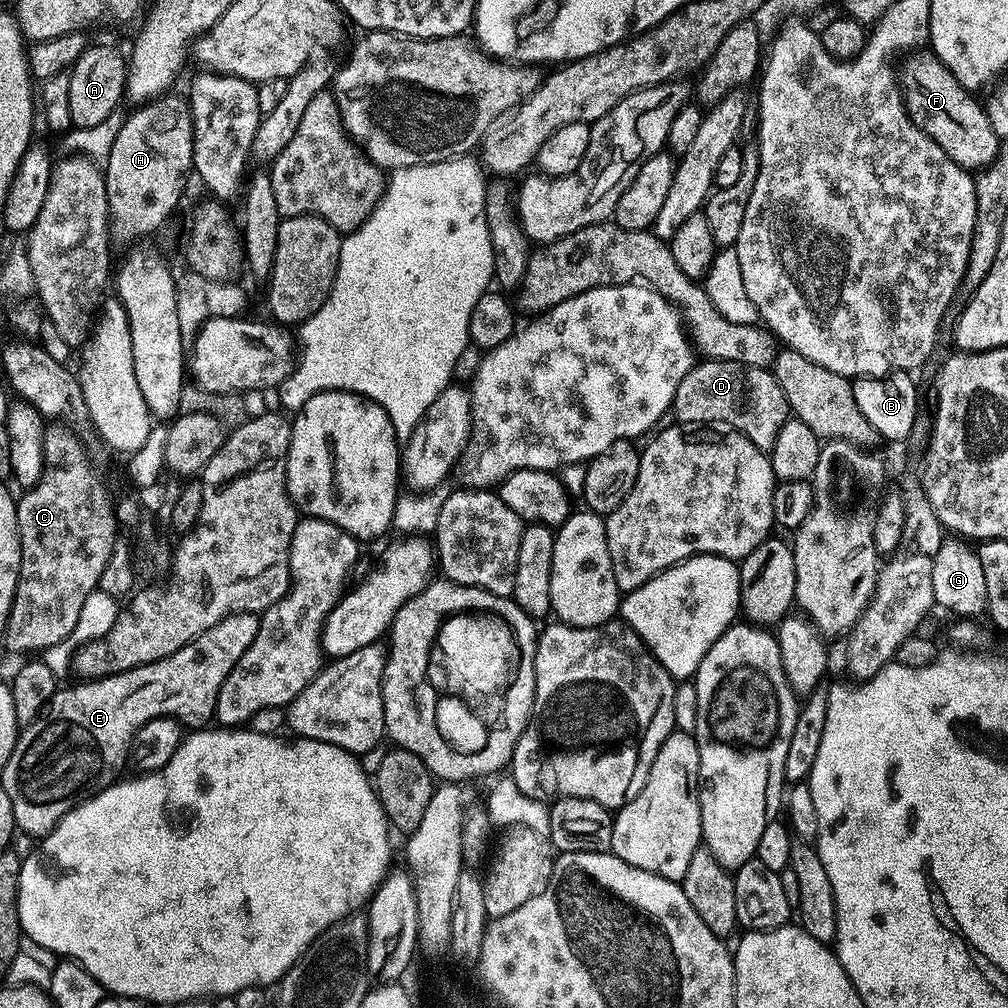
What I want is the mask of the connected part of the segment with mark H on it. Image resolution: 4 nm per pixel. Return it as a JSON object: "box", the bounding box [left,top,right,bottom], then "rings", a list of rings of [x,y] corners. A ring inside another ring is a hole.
{"box":[104,94,192,236],"rings":[[[165,94],[141,103],[136,113],[125,119],[118,130],[112,149],[106,156],[108,168],[104,172],[104,181],[108,191],[108,215],[113,229],[124,236],[142,236],[160,228],[168,220],[168,215],[180,204],[180,195],[184,192],[184,179],[192,167],[192,109],[189,101],[180,96]]]}

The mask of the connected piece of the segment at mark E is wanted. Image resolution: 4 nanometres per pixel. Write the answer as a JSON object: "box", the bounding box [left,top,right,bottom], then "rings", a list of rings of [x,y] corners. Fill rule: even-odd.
{"box":[2,612,260,838],"rings":[[[236,612],[210,626],[201,636],[182,646],[182,650],[158,662],[143,664],[125,672],[114,672],[111,676],[88,678],[80,682],[84,684],[57,690],[48,701],[43,715],[21,731],[14,754],[10,754],[10,762],[6,762],[2,769],[2,786],[6,794],[10,794],[10,802],[14,802],[17,829],[21,833],[29,832],[35,838],[43,838],[70,809],[113,783],[121,775],[119,772],[123,770],[124,763],[129,763],[138,730],[146,726],[146,722],[159,716],[170,716],[185,725],[207,725],[215,717],[222,682],[226,682],[230,670],[238,666],[238,658],[246,654],[259,629],[260,616],[257,613]]]}

